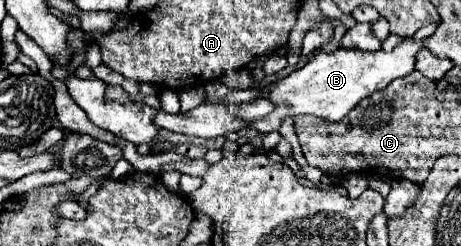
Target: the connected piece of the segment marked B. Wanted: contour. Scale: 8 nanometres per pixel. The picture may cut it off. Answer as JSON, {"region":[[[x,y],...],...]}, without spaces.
{"region":[[[411,37],[403,39],[393,51],[357,51],[357,49],[351,49],[351,51],[345,51],[345,49],[337,49],[333,53],[315,53],[305,67],[301,69],[295,69],[293,73],[289,73],[287,77],[283,77],[281,81],[277,81],[269,93],[269,99],[275,101],[275,113],[271,113],[271,117],[263,117],[263,121],[255,121],[255,127],[257,131],[261,133],[269,133],[269,131],[277,131],[279,129],[279,123],[287,117],[287,115],[315,115],[315,117],[321,117],[321,119],[329,119],[329,121],[341,121],[351,109],[355,109],[359,105],[359,101],[363,101],[365,97],[369,97],[373,91],[379,91],[379,89],[385,89],[393,79],[399,79],[399,77],[405,77],[413,71],[415,67],[415,55],[423,49],[423,41],[415,41]]]}

